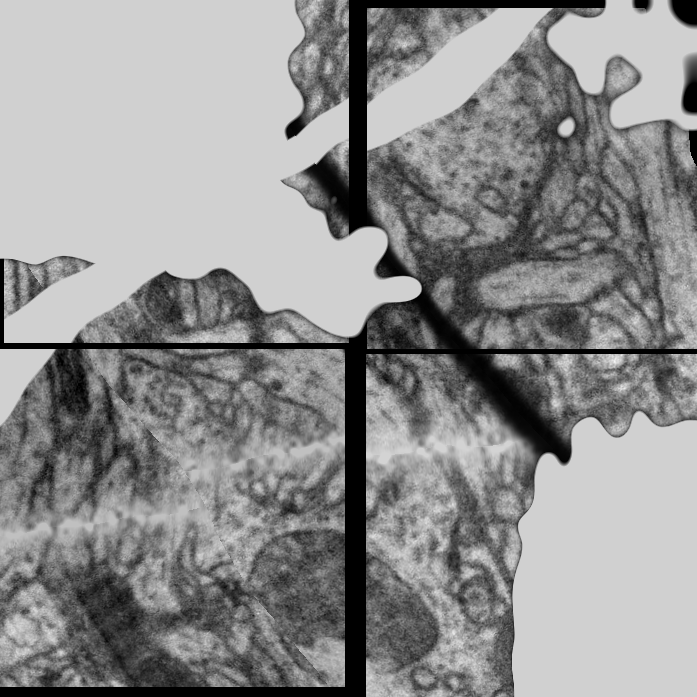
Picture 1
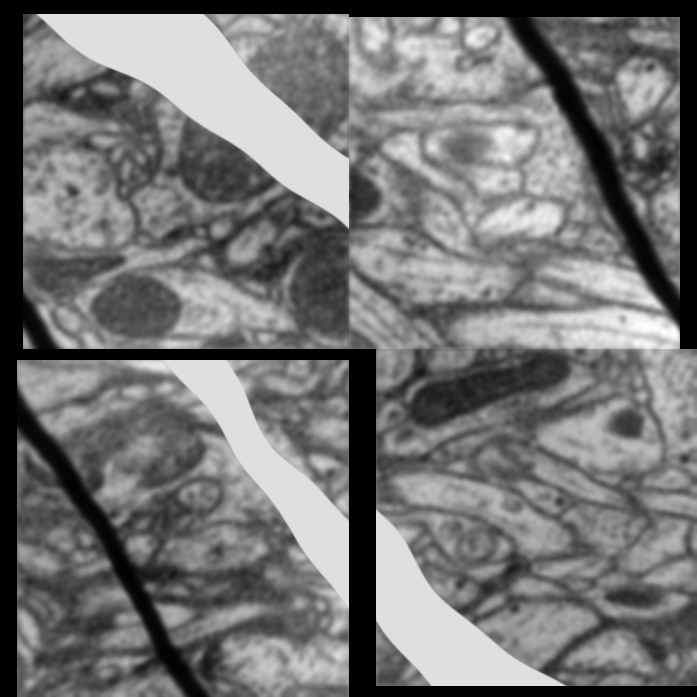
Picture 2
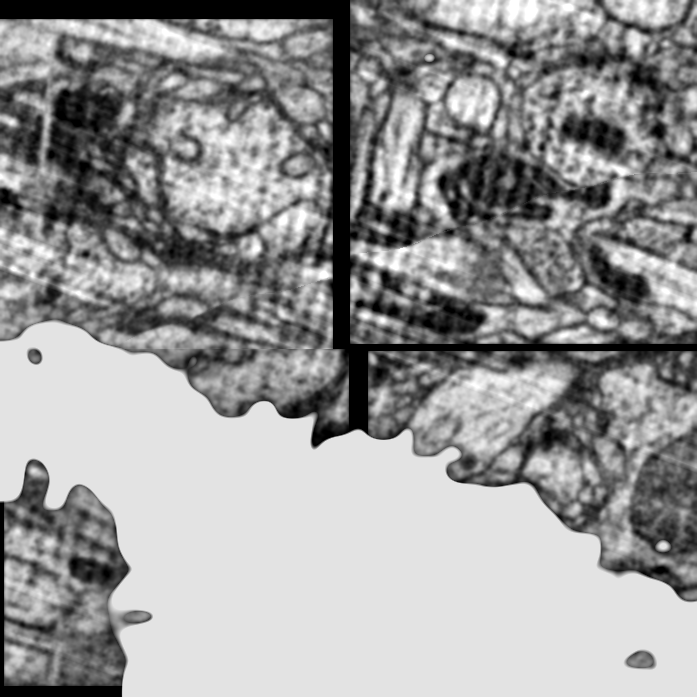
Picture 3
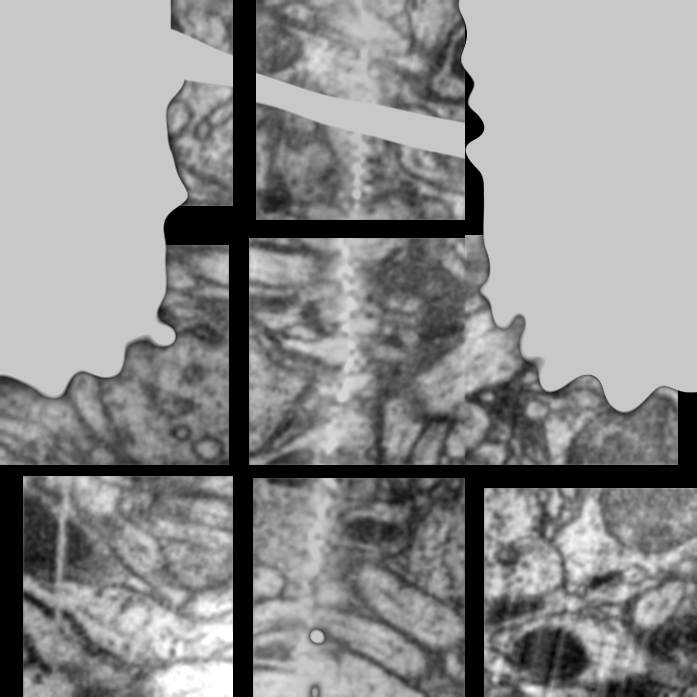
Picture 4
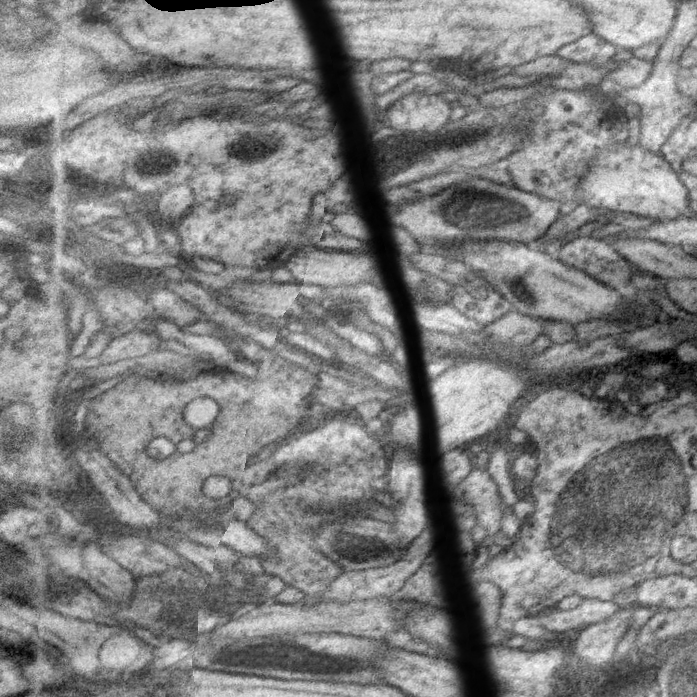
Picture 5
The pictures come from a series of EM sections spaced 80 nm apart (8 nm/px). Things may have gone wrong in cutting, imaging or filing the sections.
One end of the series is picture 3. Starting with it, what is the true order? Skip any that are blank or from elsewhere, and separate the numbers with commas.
3, 1, 5, 4, 2

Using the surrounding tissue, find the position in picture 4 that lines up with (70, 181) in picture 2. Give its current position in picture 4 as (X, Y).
(504, 513)

